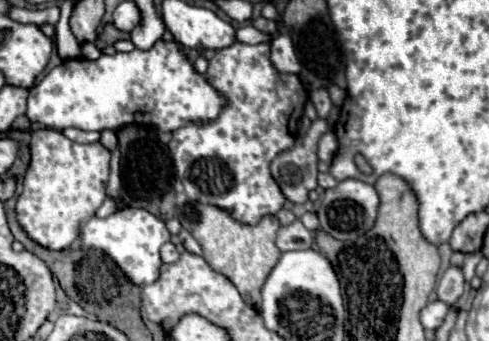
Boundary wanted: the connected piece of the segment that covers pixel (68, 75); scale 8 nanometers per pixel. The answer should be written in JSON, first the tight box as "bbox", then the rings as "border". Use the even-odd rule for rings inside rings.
{"bbox":[27,41,223,131],"border":[[[159,41],[147,53],[101,55],[97,61],[69,59],[51,69],[41,83],[29,91],[27,117],[49,129],[77,127],[85,131],[119,129],[129,123],[153,125],[157,131],[175,131],[187,121],[213,121],[223,107],[223,97],[195,73],[175,41]]]}

